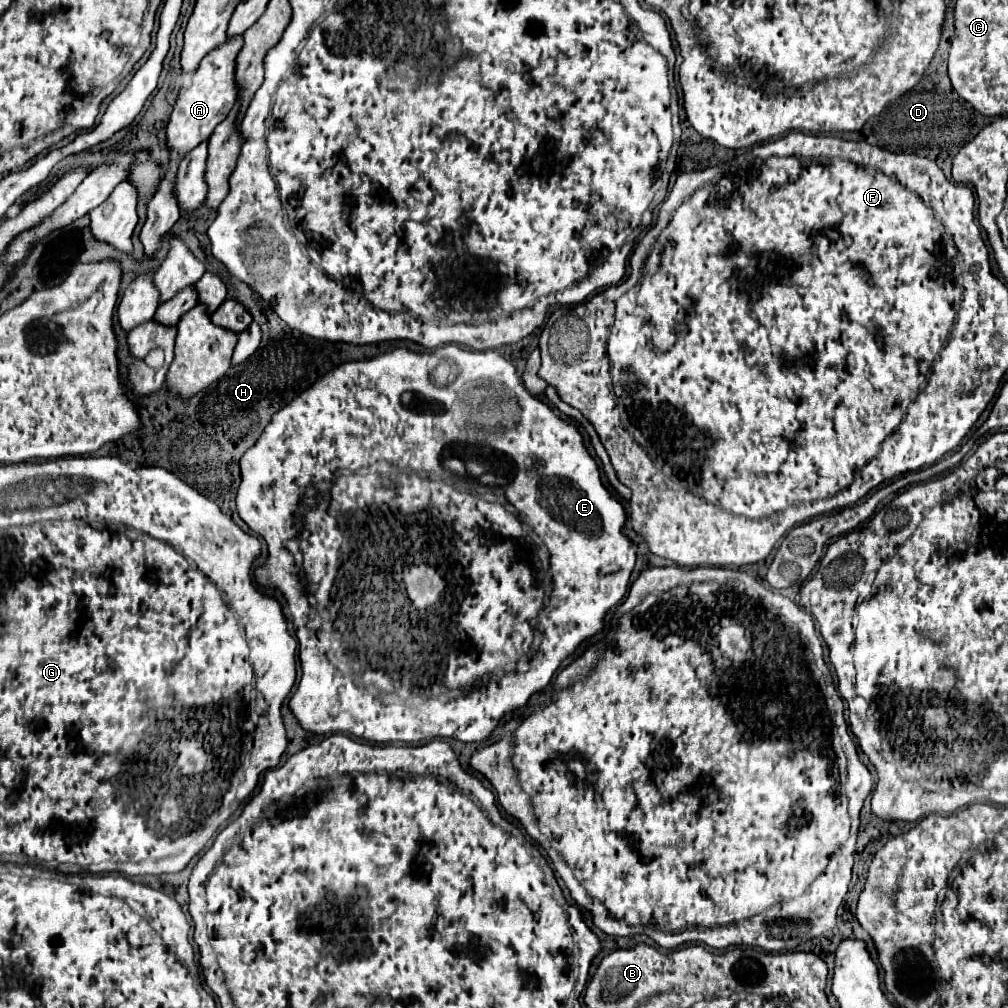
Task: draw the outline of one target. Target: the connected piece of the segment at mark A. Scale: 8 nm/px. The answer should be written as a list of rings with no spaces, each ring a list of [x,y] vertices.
[[[242,38],[232,40],[232,44],[228,44],[228,40],[226,40],[222,44],[222,48],[216,48],[216,52],[210,52],[200,62],[200,68],[194,72],[190,88],[178,96],[174,112],[166,126],[166,146],[178,158],[184,158],[198,144],[206,142],[210,138],[210,134],[214,132],[214,128],[232,110],[232,106],[236,102],[234,70],[236,70],[236,52],[240,50],[240,44],[242,44]]]

